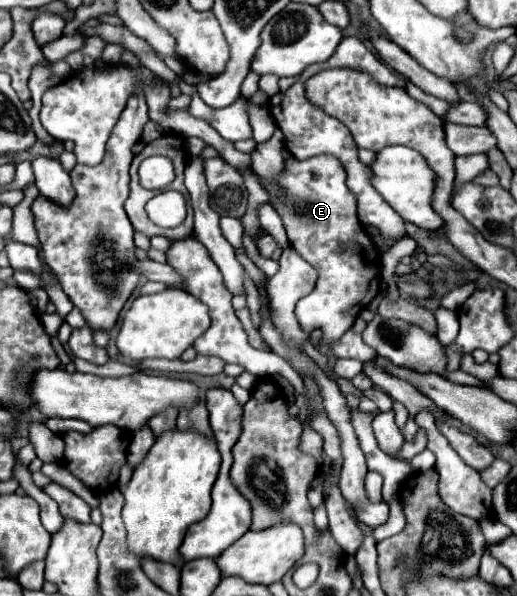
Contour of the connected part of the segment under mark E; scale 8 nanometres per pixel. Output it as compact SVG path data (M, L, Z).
M324 154L324 156L308 158L302 162L296 158L288 158L284 164L286 164L286 170L276 182L278 188L286 190L284 198L278 196L278 190L274 188L272 182L266 182L266 180L260 180L260 182L270 192L270 204L282 216L290 244L306 262L310 262L318 270L318 282L316 282L314 290L308 296L300 298L300 302L296 304L296 318L300 322L300 328L306 334L312 334L312 330L318 328L324 334L324 342L334 342L352 326L352 322L358 318L360 310L364 310L370 304L370 300L378 294L382 258L378 254L378 248L372 244L370 236L366 234L366 230L362 228L362 224L356 216L356 194L352 194L352 190L348 190L346 170L334 156Z

